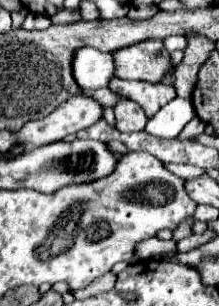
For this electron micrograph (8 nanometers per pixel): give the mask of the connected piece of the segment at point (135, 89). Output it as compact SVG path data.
M112 78L110 86L112 92L118 92L124 98L130 98L134 102L138 102L144 110L146 116L152 118L164 104L168 104L170 100L176 98L176 90L172 86L164 86L164 84L150 84L150 82L130 82L130 80L120 80L120 78Z

